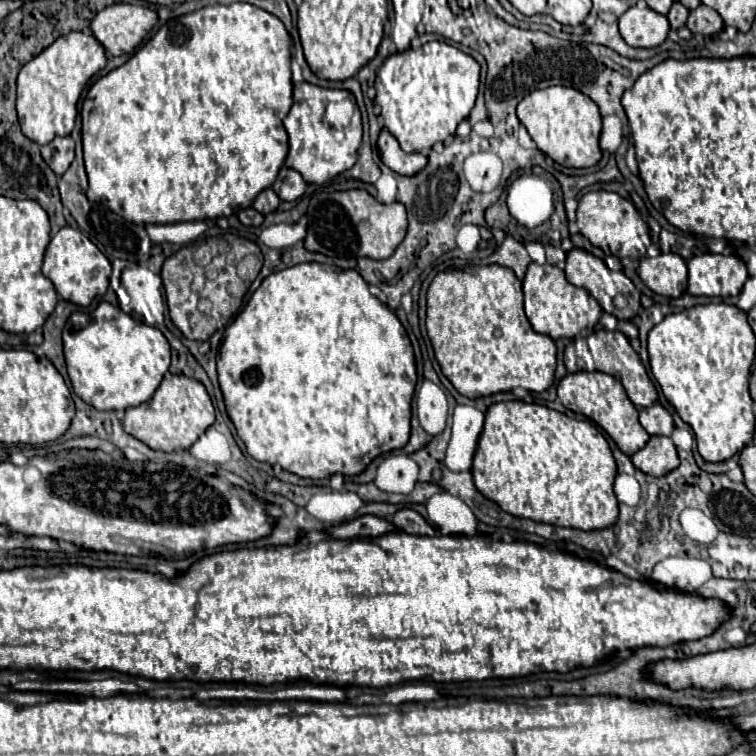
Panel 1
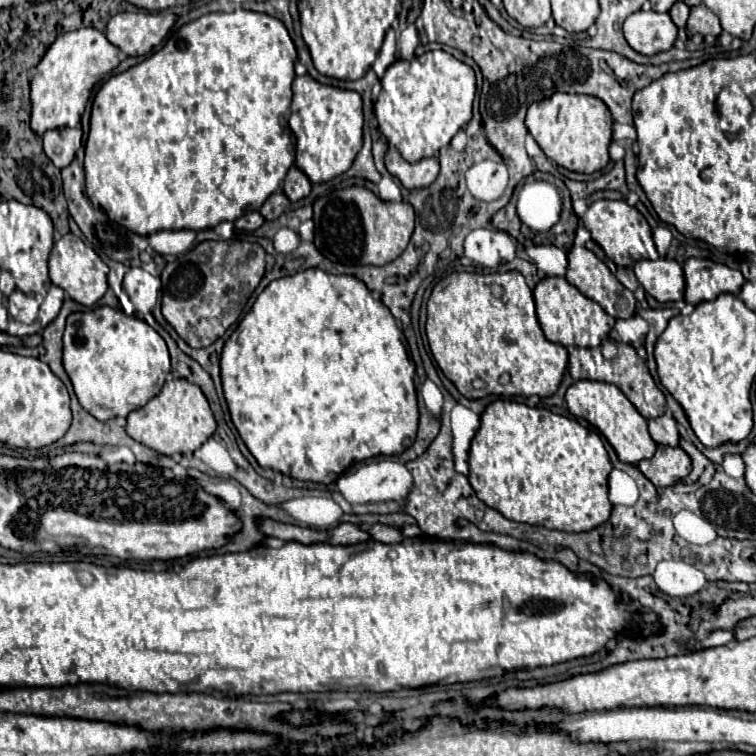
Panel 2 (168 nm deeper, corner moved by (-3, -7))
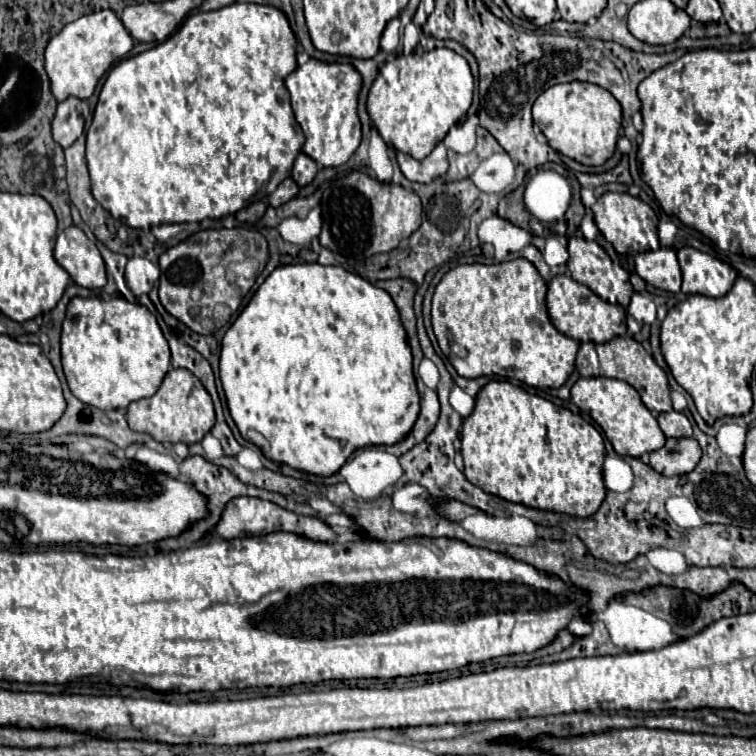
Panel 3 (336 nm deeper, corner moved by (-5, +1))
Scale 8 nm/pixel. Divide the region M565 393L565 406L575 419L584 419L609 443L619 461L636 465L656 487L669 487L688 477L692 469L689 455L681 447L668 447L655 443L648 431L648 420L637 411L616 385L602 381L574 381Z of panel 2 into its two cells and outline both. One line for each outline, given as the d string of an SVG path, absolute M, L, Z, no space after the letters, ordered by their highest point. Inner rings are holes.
M574 381L565 393L565 406L575 419L584 419L592 425L609 443L619 461L638 465L643 459L655 455L658 444L653 441L648 431L648 420L637 411L635 405L627 399L616 385L602 381Z
M658 444L655 455L641 460L636 466L656 487L669 487L689 476L691 462L683 448Z

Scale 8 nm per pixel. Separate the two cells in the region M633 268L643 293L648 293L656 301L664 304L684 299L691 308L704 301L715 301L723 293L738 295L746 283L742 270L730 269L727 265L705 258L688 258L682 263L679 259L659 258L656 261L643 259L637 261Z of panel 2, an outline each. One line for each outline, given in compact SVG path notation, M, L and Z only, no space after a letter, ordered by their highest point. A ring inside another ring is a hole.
M688 258L682 261L682 269L685 278L684 300L691 308L704 301L715 301L723 293L738 295L746 283L742 270L730 269L727 265L715 263L710 259Z
M643 259L637 261L633 268L641 291L659 303L670 304L684 299L685 278L679 259Z

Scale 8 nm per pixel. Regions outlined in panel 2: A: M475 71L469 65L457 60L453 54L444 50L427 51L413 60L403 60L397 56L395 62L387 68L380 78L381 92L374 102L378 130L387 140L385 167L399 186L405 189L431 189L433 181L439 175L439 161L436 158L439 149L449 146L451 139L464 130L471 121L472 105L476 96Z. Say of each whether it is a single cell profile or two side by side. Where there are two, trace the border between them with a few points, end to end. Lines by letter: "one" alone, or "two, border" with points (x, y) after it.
A: two, border (388, 146), (391, 145), (408, 162), (414, 162), (428, 156), (436, 156)

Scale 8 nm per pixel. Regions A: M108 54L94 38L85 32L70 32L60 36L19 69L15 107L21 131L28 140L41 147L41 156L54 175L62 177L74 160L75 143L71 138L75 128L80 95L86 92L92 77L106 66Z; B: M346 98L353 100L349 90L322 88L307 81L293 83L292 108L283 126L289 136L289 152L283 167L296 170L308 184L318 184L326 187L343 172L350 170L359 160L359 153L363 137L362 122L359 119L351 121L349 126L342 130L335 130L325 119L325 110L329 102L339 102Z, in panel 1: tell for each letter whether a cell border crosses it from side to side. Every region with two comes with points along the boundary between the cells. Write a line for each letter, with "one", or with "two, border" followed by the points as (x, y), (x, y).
A: two, border (69, 135), (58, 135), (48, 143), (40, 146)
B: one

